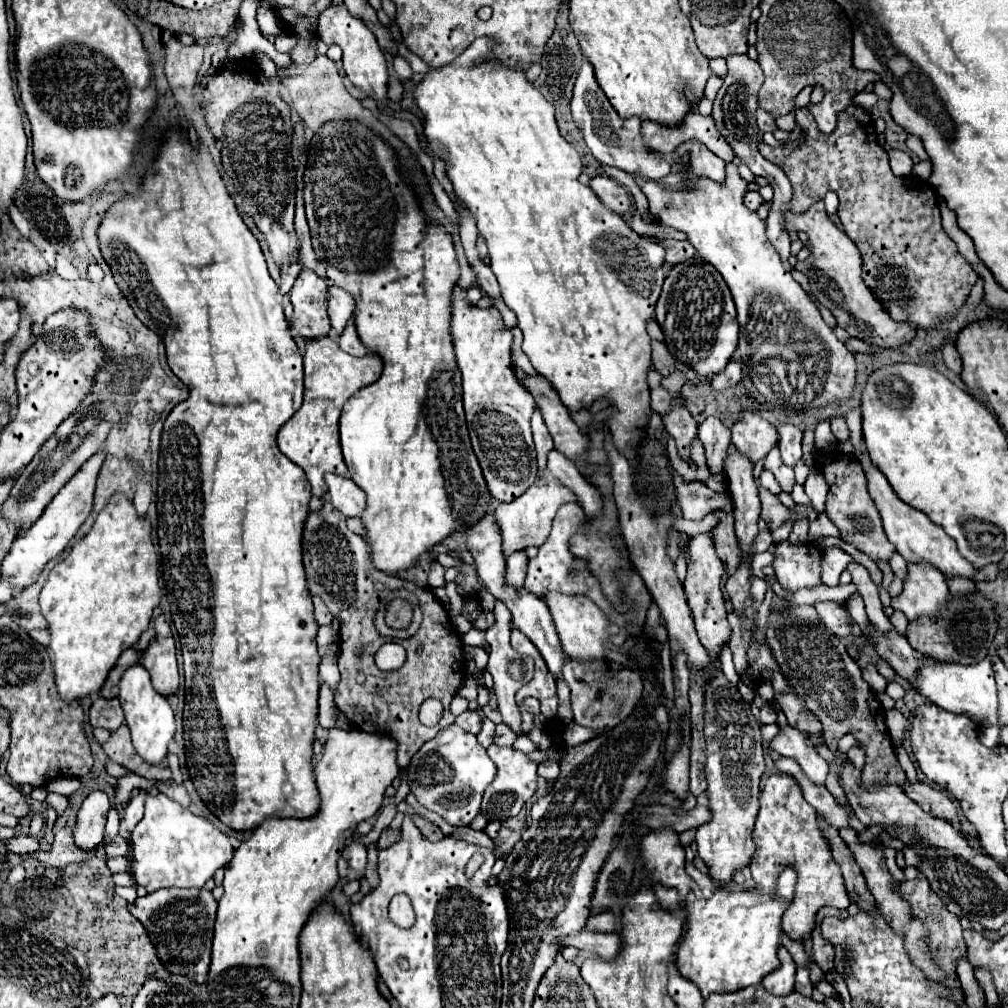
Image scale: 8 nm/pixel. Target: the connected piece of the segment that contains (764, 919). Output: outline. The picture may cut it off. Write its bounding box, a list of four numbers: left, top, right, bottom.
[677,867,797,999]

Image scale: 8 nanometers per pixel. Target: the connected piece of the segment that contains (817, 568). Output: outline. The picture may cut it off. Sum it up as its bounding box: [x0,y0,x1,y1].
[773,541,821,593]

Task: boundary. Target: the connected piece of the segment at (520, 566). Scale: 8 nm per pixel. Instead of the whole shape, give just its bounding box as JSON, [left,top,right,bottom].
[505,551,527,589]

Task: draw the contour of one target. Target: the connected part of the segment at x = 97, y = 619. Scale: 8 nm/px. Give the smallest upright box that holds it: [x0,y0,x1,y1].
[39,495,161,701]

